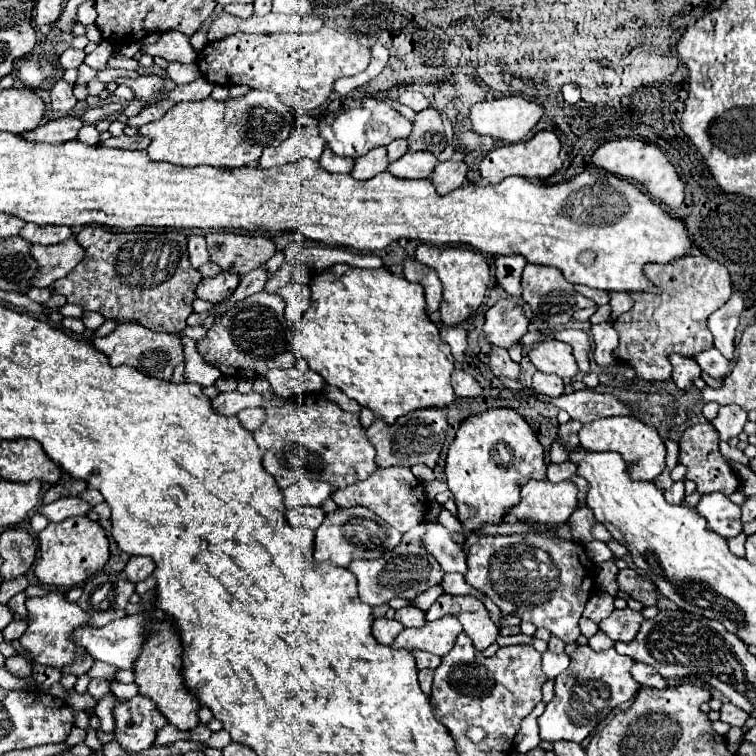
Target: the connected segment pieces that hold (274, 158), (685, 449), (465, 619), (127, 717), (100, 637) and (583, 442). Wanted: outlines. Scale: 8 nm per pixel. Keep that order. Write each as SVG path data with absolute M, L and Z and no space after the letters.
M296 126L288 140L284 140L280 146L268 146L262 152L260 168L290 164L300 158L318 160L324 152L324 146L324 138L320 136L316 126Z
M710 422L704 424L694 424L690 428L686 428L680 436L680 454L678 454L678 462L686 466L686 480L696 482L696 492L698 494L710 494L710 492L722 492L724 496L730 496L732 492L738 490L740 482L734 474L734 470L730 468L730 464L722 458L720 450L718 450L718 434L714 430L714 426Z
M442 594L426 612L426 620L438 620L446 614L456 614L464 626L464 632L472 638L476 650L486 650L500 630L490 620L490 612L476 596L450 596Z
M136 696L114 706L116 740L126 752L140 752L154 744L154 738L168 720L158 712L156 704L146 696Z
M144 612L134 614L134 616L124 616L118 620L108 622L104 628L92 628L92 626L78 626L74 628L72 642L84 650L88 650L88 654L96 660L114 664L118 668L132 668L134 660L138 658L136 654L140 654L142 644L144 644L144 624L148 622L148 616L144 616Z
M614 416L614 418L602 418L590 424L584 424L582 430L578 432L580 436L580 446L592 452L606 452L606 450L614 450L620 452L628 462L636 462L630 466L630 474L632 478L642 478L642 480L654 480L656 476L662 474L666 462L666 448L664 442L660 438L660 434L656 432L654 426L648 426L644 422L640 422L636 416Z

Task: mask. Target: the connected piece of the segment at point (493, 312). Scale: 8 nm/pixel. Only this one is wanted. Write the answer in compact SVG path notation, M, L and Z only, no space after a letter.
M498 300L488 312L484 322L484 338L498 348L522 346L522 336L528 332L530 320L520 304L514 300Z

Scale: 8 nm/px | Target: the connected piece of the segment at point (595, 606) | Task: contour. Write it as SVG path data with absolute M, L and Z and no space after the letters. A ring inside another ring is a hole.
M598 590L598 592L594 592L592 598L588 600L582 616L584 616L584 618L590 618L592 622L598 624L598 622L604 620L608 614L612 614L612 610L614 610L614 598L612 598L610 594Z

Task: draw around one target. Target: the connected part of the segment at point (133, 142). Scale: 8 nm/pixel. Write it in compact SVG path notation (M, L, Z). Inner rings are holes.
M118 136L118 138L108 138L102 142L102 146L108 146L108 148L124 148L124 150L146 150L150 144L150 138L144 138L144 136Z

